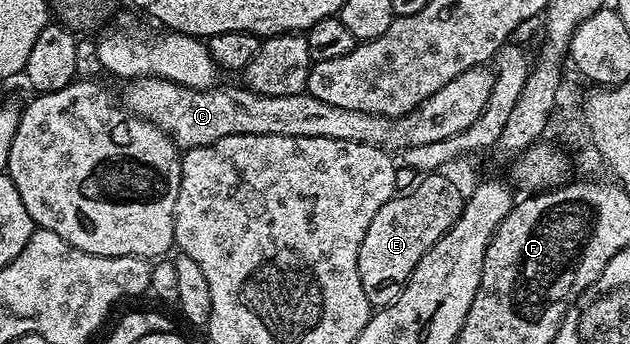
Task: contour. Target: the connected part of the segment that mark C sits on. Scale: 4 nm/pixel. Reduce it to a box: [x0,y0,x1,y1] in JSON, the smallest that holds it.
[124,66,494,151]

